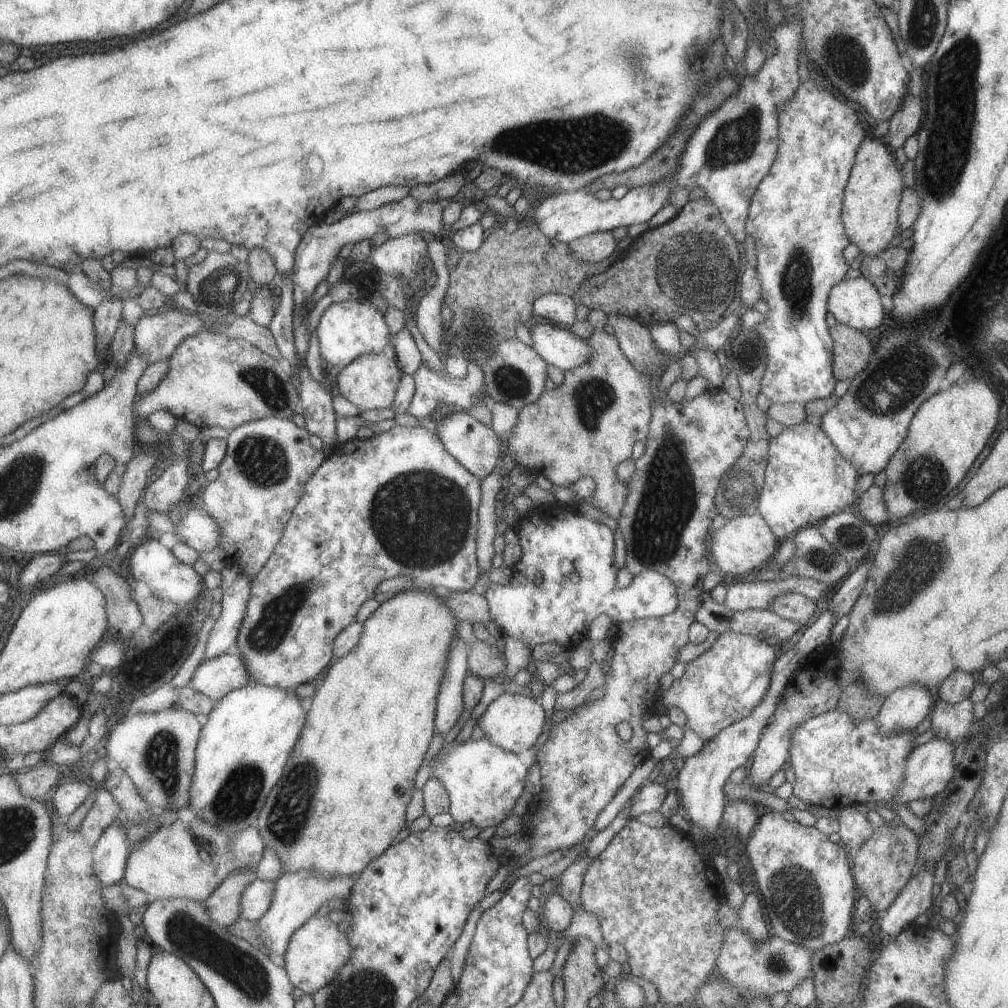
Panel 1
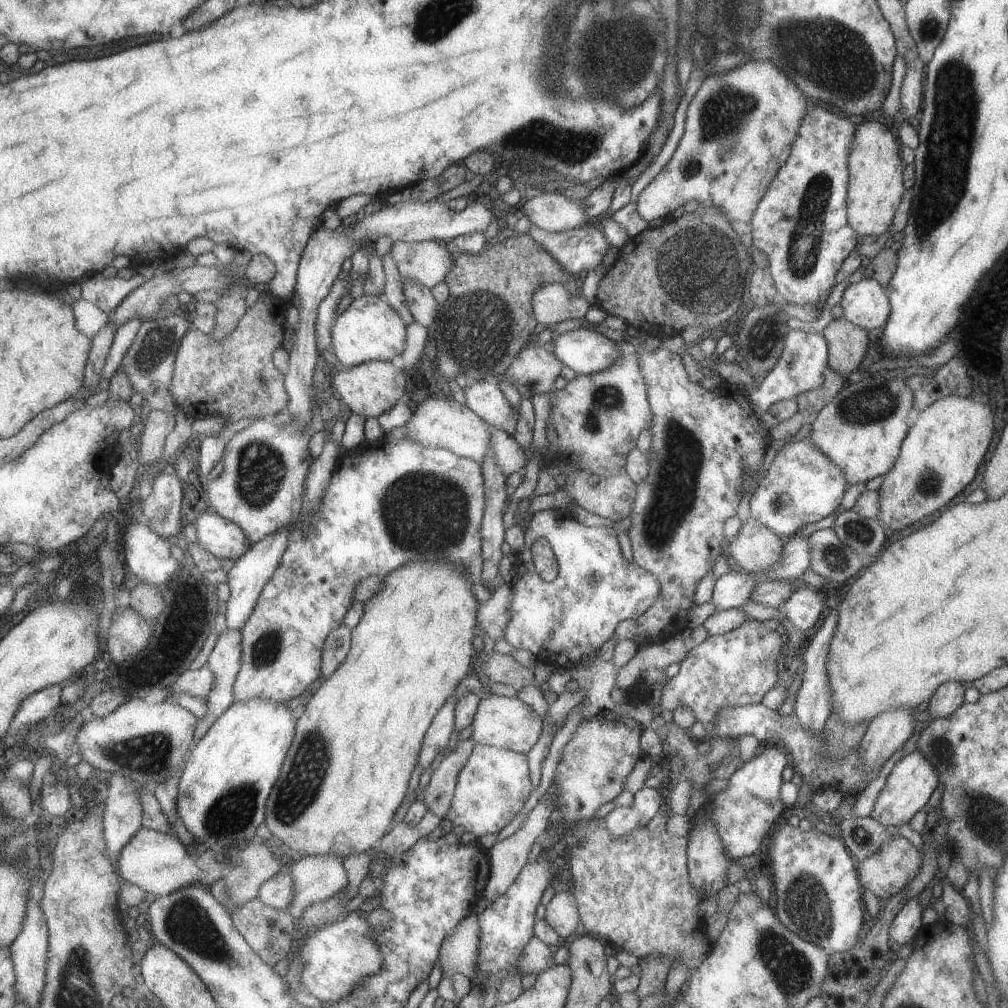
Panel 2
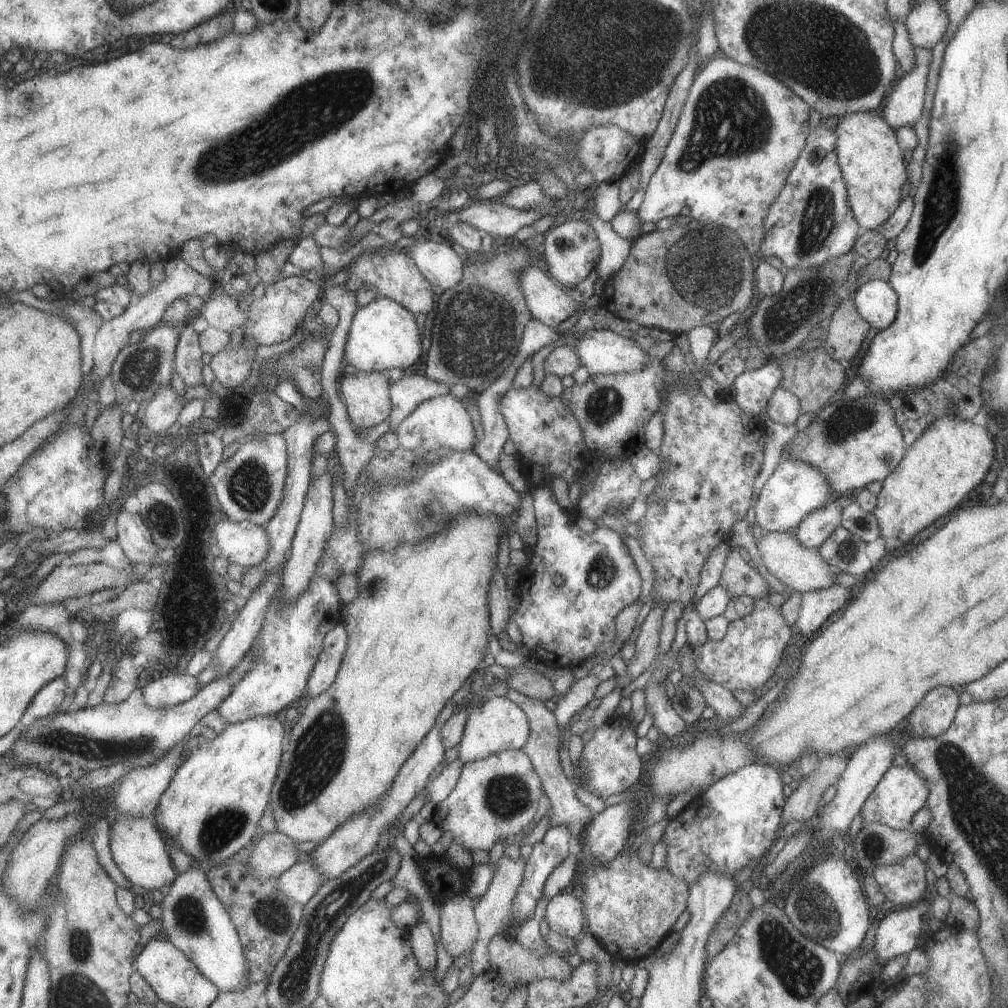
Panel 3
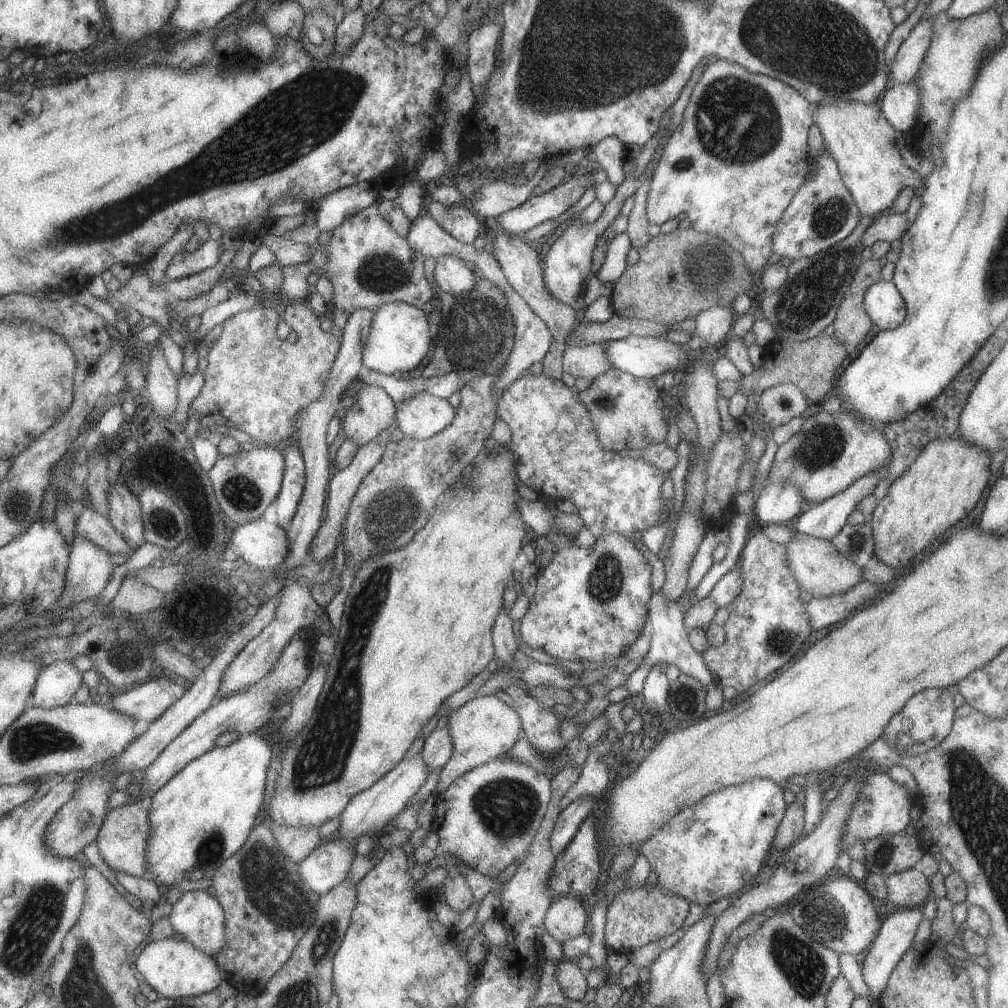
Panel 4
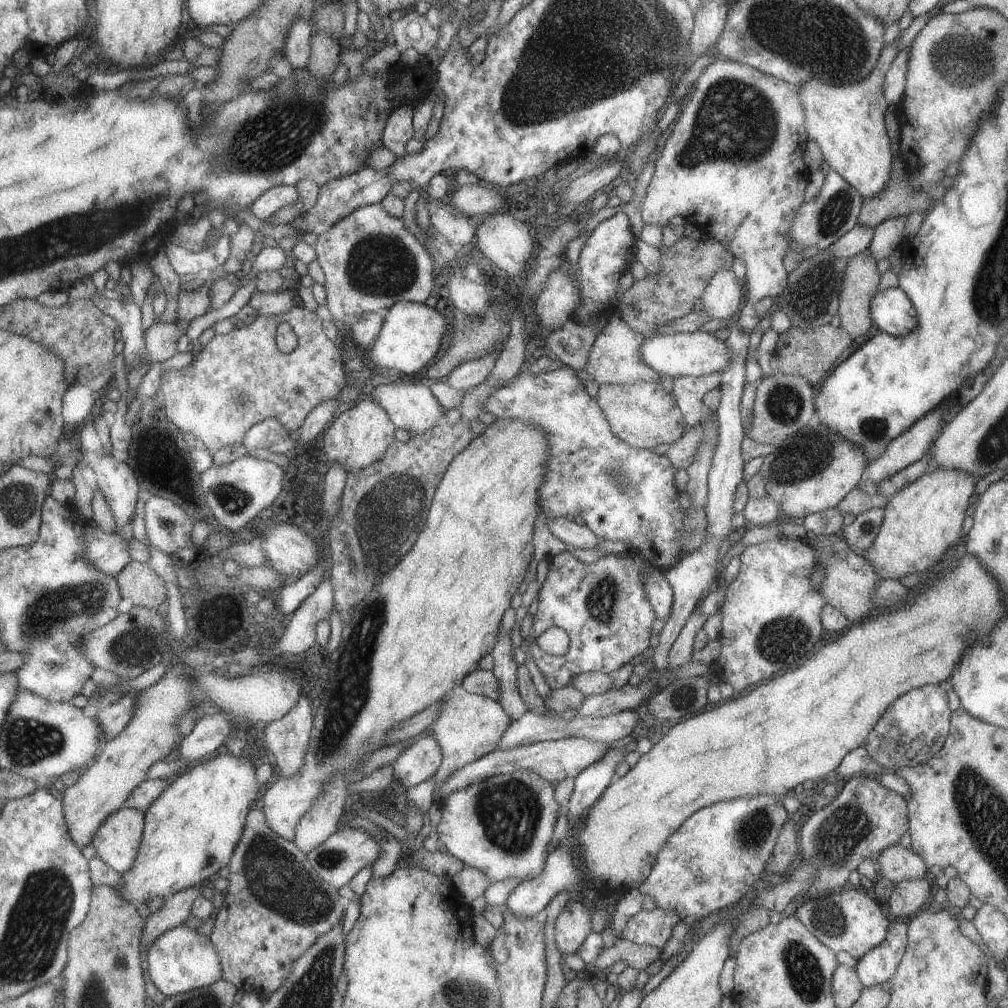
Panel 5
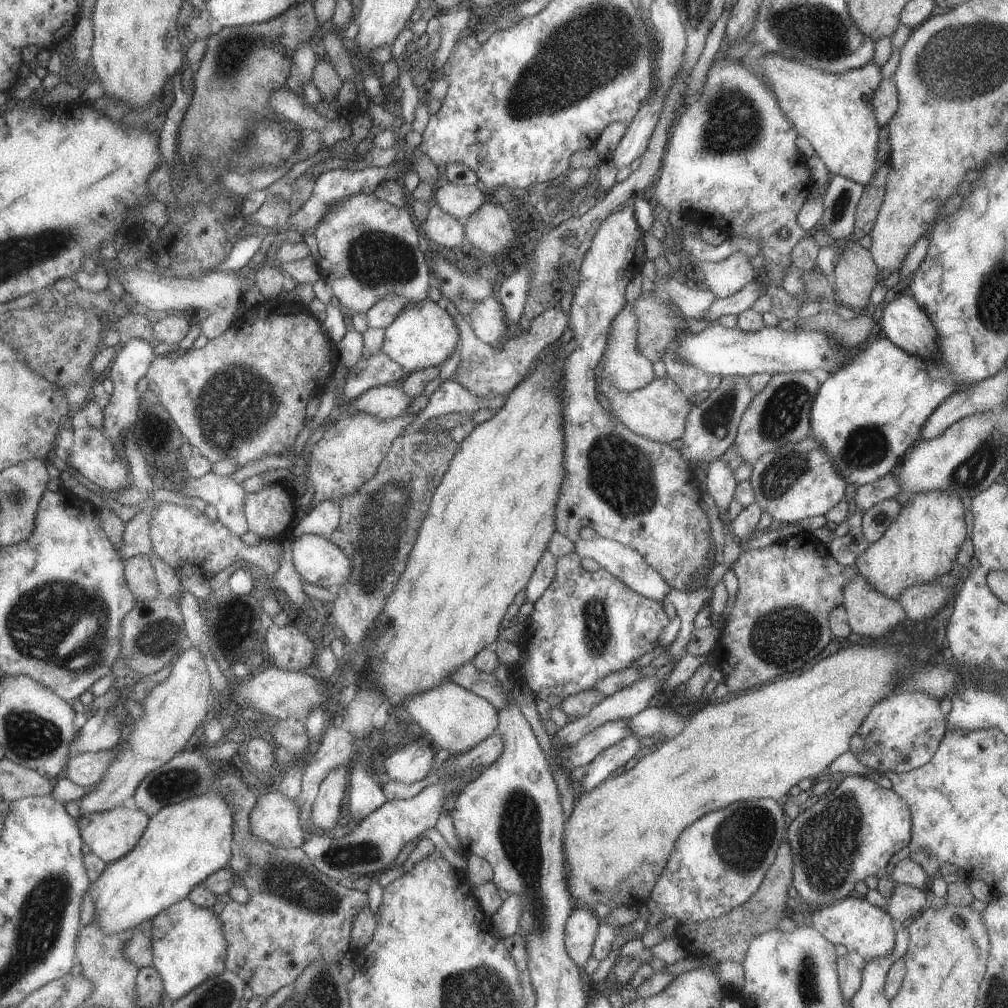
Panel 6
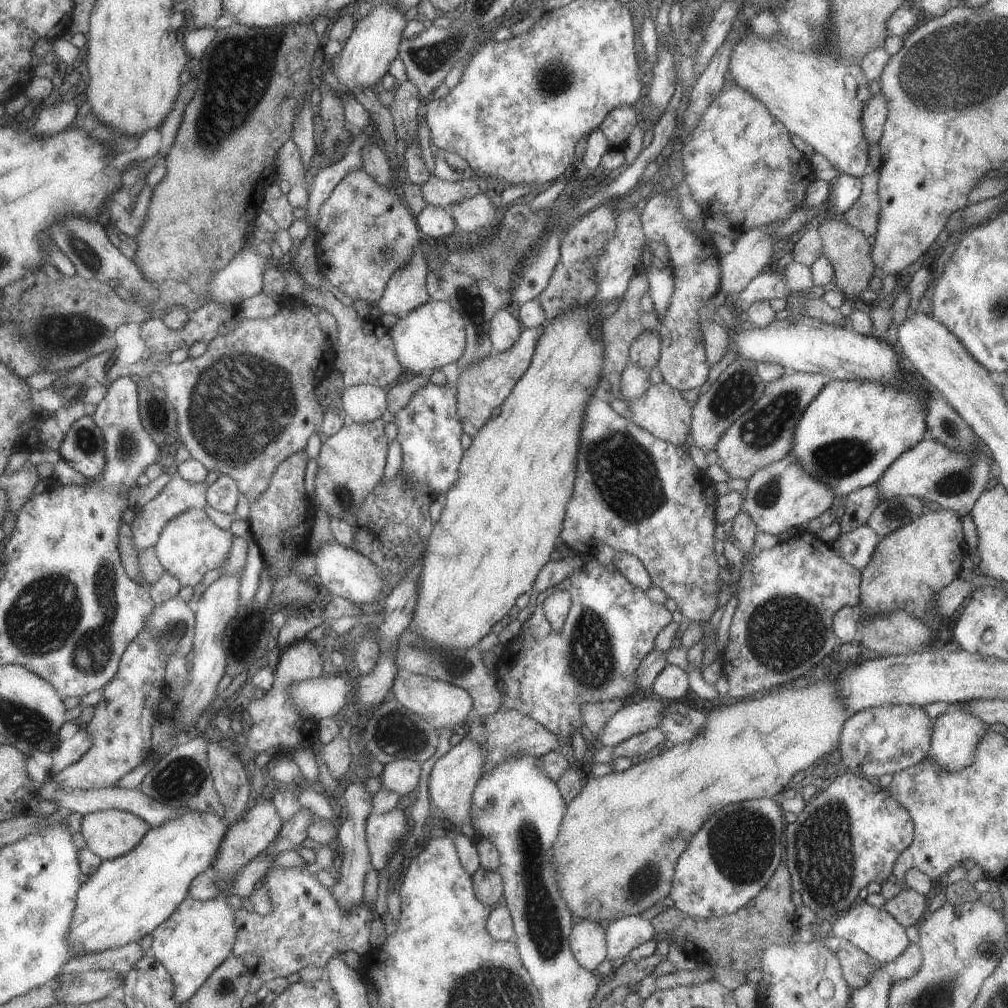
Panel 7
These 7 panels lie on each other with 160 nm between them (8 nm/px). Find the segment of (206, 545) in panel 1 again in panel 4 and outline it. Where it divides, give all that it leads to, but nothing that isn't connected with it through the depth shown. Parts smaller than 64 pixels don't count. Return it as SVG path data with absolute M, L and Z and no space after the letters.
M257 519L238 525L229 534L230 551L257 570L279 568L287 556L287 538L277 524Z

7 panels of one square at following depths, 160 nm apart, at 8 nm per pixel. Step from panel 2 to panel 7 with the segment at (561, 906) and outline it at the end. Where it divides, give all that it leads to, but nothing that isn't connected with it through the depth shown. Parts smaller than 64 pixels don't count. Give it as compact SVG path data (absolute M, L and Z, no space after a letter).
M574 921L568 943L574 959L588 971L595 973L595 967L606 958L605 929L598 921Z

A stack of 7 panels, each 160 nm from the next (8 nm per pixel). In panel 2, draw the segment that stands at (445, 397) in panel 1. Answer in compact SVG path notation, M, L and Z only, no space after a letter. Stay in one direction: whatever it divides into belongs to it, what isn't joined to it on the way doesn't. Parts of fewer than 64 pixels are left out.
M485 380L467 383L464 392L465 406L469 407L487 425L492 425L511 435L515 432L515 423L519 411L512 407L499 390L498 385Z

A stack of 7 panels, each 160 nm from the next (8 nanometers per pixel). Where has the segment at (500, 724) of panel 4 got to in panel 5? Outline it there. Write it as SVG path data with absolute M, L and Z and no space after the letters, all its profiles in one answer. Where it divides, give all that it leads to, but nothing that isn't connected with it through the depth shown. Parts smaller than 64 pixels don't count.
M461 686L453 687L453 690L446 693L443 698L441 698L442 701L439 700L437 716L431 721L428 728L429 734L437 741L442 754L440 765L433 774L435 775L433 802L439 800L438 786L448 779L457 768L469 764L495 749L501 734L510 723L497 701L475 693L467 693Z

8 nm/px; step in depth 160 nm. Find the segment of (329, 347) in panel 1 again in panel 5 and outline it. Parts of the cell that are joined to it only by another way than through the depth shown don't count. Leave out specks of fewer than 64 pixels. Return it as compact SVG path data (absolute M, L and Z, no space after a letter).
M399 301L384 311L381 330L371 343L366 361L374 371L415 374L437 354L443 334L448 332L445 318L425 303Z

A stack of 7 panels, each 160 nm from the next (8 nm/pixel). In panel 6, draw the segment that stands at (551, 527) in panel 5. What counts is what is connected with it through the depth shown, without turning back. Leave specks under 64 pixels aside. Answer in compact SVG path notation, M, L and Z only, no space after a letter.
M596 535L591 540L579 538L574 544L574 550L580 558L592 558L595 560L609 574L612 574L617 580L620 580L625 586L633 590L633 592L641 594L645 598L662 601L670 589L668 584L657 574L657 571L653 570L653 567L649 566L649 563L645 562L645 559L638 552L617 541L604 539L599 535Z

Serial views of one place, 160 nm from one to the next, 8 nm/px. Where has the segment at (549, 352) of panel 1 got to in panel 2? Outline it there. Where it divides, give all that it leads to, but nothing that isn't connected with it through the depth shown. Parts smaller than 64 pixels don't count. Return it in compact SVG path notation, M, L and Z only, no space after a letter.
M582 327L557 335L551 352L563 366L568 366L578 375L605 370L620 357L615 342L598 331Z

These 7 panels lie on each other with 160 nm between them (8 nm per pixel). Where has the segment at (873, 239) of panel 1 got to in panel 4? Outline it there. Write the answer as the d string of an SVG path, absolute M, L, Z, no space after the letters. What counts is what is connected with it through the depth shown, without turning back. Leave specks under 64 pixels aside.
M827 100L813 109L812 124L819 128L823 149L833 156L841 181L861 217L875 216L877 212L887 210L904 187L921 191L925 178L906 166L898 152L897 131L885 120L877 104Z

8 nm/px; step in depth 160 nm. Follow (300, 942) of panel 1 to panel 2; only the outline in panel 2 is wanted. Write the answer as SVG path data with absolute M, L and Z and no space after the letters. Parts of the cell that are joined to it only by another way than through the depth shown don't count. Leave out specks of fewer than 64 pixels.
M359 908L352 910L343 920L319 927L302 941L300 959L301 989L318 998L323 1004L331 1004L348 996L382 967L382 956L376 943L377 931L367 921L368 913Z

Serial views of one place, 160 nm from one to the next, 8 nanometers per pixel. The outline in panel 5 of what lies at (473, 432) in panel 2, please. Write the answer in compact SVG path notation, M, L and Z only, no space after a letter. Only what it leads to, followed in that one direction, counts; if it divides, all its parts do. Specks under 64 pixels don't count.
M394 377L390 383L381 383L374 387L369 396L383 409L396 428L409 430L412 435L421 434L428 428L443 423L443 409L429 391L429 385L425 385L423 382L403 384Z

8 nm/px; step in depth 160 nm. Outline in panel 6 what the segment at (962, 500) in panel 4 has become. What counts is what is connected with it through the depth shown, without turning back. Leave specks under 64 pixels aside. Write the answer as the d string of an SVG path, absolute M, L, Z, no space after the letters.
M937 491L913 493L881 538L864 550L865 558L863 553L857 555L858 574L875 590L896 600L907 587L927 584L936 576L948 574L967 534L963 514L965 510L957 497Z

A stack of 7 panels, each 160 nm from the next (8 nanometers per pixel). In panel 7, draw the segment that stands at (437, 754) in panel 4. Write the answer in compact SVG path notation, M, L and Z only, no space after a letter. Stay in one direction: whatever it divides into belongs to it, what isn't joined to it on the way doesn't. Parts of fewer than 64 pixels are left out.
M407 759L392 760L383 765L379 775L380 788L393 791L396 795L404 795L417 786L419 774L420 763Z

